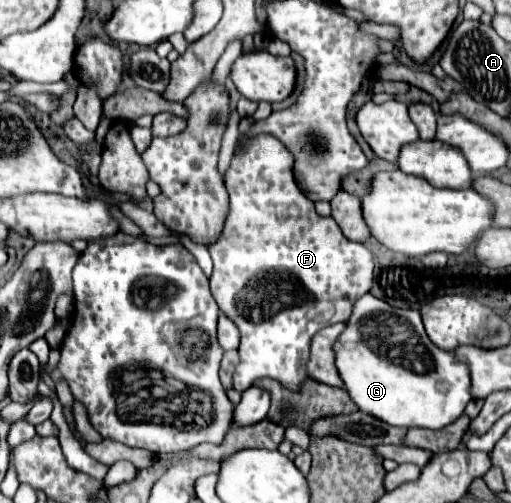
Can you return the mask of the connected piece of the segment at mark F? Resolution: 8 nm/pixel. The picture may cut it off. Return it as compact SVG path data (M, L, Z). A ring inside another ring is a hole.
M262 134L246 146L246 154L238 154L238 156L232 158L232 164L230 164L230 168L226 172L226 180L224 180L228 196L230 196L230 212L228 212L228 218L226 218L226 228L222 232L222 238L218 240L218 244L210 246L210 256L214 260L214 272L212 272L212 278L210 278L210 288L212 288L212 296L218 302L220 310L240 330L240 348L238 348L240 362L238 362L238 366L234 370L234 376L232 376L232 386L238 392L248 390L260 378L272 378L272 380L280 382L282 386L286 386L288 390L298 392L302 388L302 382L310 380L308 370L306 370L306 362L310 360L310 342L312 342L314 334L318 334L318 330L322 330L326 326L332 326L336 322L348 322L350 312L354 308L354 302L362 294L370 292L372 282L374 282L374 258L372 258L370 250L364 244L356 244L356 242L346 240L342 230L334 222L334 218L322 218L322 216L316 214L314 204L306 196L302 196L302 192L294 184L294 176L292 176L290 168L292 168L292 154L284 148L284 144L278 142L276 138L268 136L268 134Z

